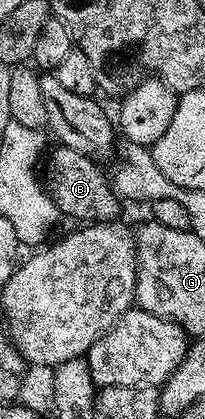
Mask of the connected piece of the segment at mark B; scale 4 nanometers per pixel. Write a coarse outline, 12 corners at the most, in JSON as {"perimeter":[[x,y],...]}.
{"perimeter":[[54,146],[43,179],[58,212],[112,223],[123,206],[98,164]]}

